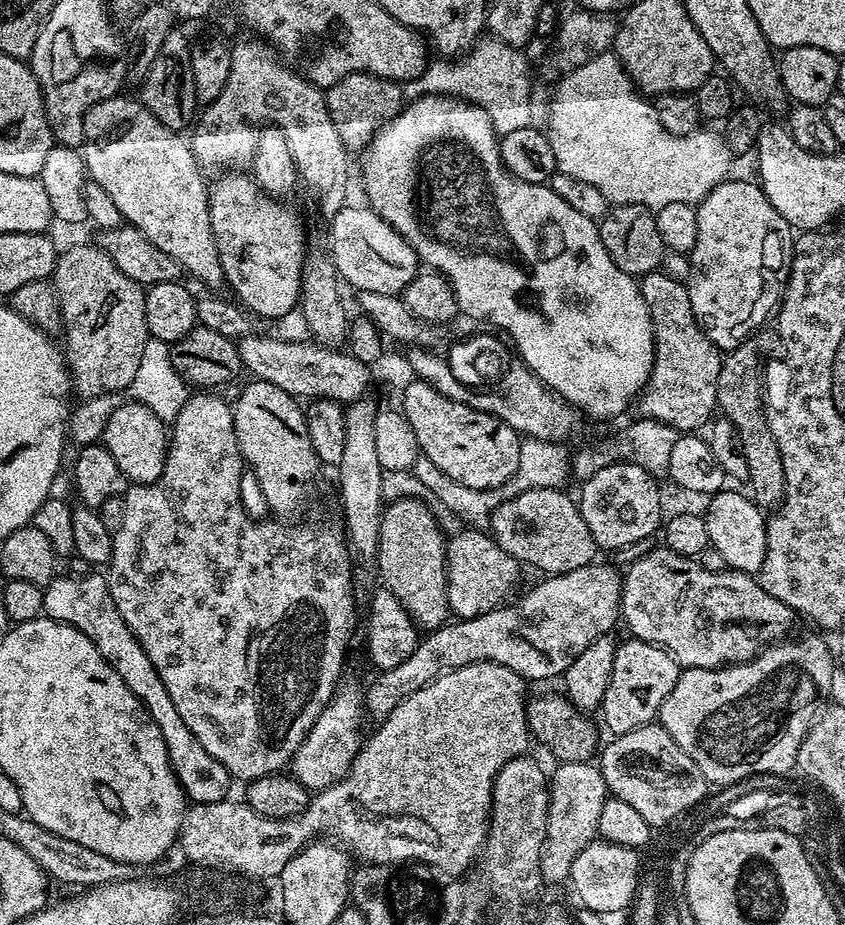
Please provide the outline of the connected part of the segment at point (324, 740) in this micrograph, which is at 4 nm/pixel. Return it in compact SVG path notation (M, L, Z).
M341 683L336 694L327 706L318 714L314 726L306 734L306 738L298 746L290 761L291 775L309 793L328 792L347 776L354 758L364 745L366 731L364 732L364 694L361 685Z

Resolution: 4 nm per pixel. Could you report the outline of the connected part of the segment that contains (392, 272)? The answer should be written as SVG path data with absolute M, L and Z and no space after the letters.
M345 205L331 219L333 264L337 275L358 292L399 295L419 273L420 263L416 251L385 222L375 211L367 206L354 208Z

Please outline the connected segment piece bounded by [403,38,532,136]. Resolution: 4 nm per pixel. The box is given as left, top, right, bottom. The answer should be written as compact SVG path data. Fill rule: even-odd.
M481 38L459 58L437 59L437 64L429 63L421 76L409 80L403 85L404 100L411 102L422 96L446 96L459 98L481 108L490 118L492 129L500 136L510 134L510 130L522 130L529 127L532 116L532 80L528 77L528 60L519 48L511 48L495 38Z

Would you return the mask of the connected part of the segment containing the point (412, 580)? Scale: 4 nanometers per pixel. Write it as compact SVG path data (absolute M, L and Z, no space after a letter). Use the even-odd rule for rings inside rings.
M396 500L390 504L380 518L380 541L374 557L374 565L380 571L379 583L402 602L416 627L429 632L440 628L450 616L446 535L435 514L422 501Z

